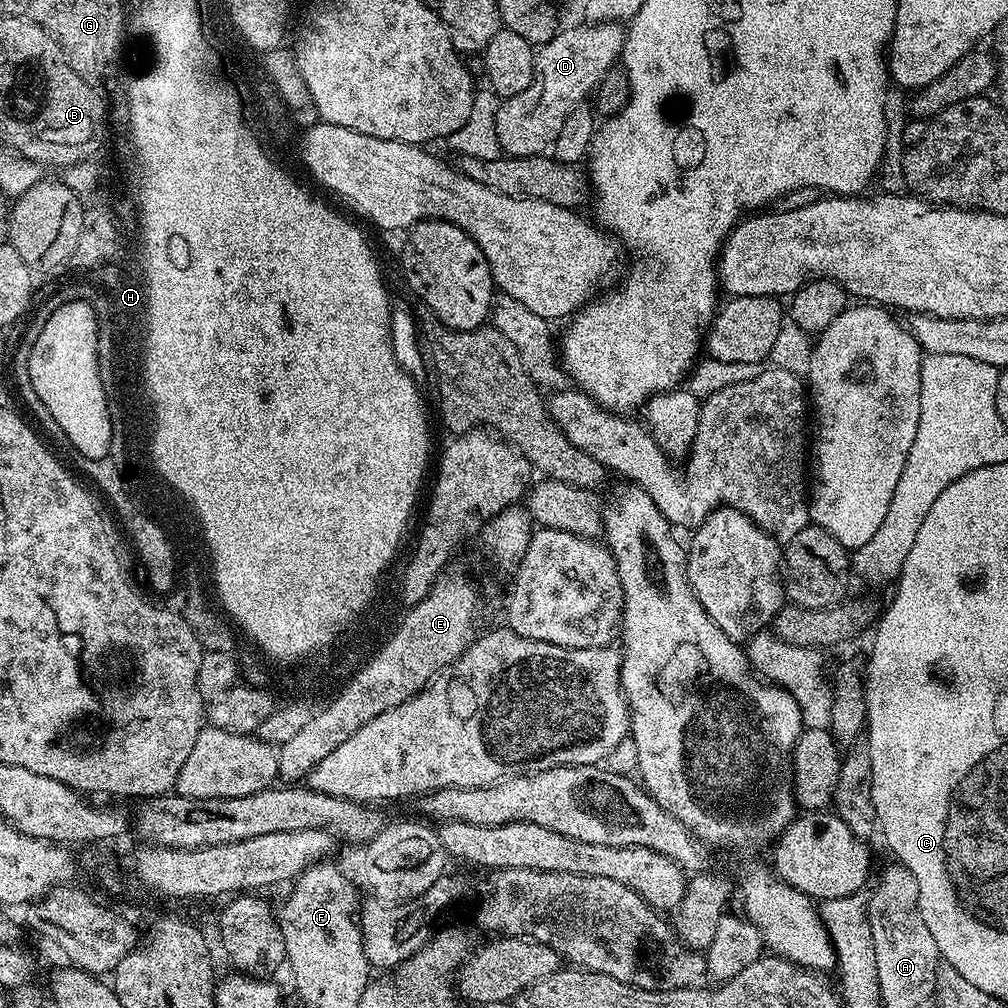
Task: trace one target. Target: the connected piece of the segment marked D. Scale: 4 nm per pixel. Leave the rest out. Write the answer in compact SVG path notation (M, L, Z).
M617 21L590 22L585 25L565 27L550 42L541 45L535 51L534 75L530 86L522 90L522 94L507 97L499 105L496 114L497 138L503 155L538 156L547 153L555 145L558 130L562 130L562 122L570 118L570 110L585 103L595 93L597 85L609 69L615 67L623 53L625 29Z

